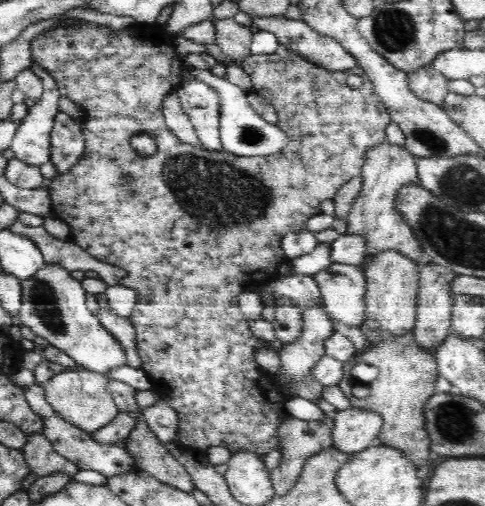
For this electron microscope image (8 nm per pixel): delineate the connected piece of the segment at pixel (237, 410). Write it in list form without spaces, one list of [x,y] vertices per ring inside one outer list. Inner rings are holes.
[[[83,21],[83,25],[63,24],[62,26],[53,26],[43,33],[37,34],[37,37],[31,40],[31,62],[35,65],[40,65],[43,69],[47,69],[56,79],[61,97],[69,98],[79,107],[82,136],[86,143],[82,157],[69,170],[65,170],[55,178],[47,181],[45,185],[52,201],[51,214],[54,218],[67,223],[71,229],[69,240],[72,243],[75,243],[86,253],[89,253],[90,257],[95,257],[95,259],[101,261],[102,264],[107,264],[111,268],[125,273],[119,279],[118,285],[137,290],[137,294],[139,294],[137,305],[129,317],[136,331],[137,356],[142,362],[142,370],[145,371],[151,382],[150,390],[154,391],[160,399],[166,401],[175,409],[177,416],[179,416],[177,440],[187,447],[205,451],[209,447],[221,446],[231,451],[231,454],[239,448],[249,448],[251,452],[269,455],[271,449],[280,445],[277,427],[285,421],[285,415],[278,415],[277,417],[249,417],[249,415],[255,415],[255,413],[249,413],[249,407],[259,405],[257,409],[263,411],[261,407],[267,407],[267,401],[261,401],[261,391],[263,391],[263,388],[266,385],[271,385],[280,391],[281,385],[256,363],[256,354],[267,345],[267,341],[260,340],[251,332],[249,320],[245,319],[242,311],[239,310],[238,297],[247,289],[247,285],[253,284],[253,279],[256,277],[263,281],[268,281],[267,270],[271,271],[272,278],[274,278],[273,271],[275,268],[289,260],[281,248],[282,238],[287,233],[305,230],[307,221],[313,215],[322,212],[321,201],[333,199],[336,196],[337,190],[341,189],[345,182],[360,175],[361,168],[364,165],[364,157],[368,151],[387,141],[385,138],[385,127],[392,121],[392,117],[381,98],[374,92],[373,84],[369,81],[361,67],[355,66],[353,69],[342,72],[329,71],[293,53],[284,45],[279,45],[275,53],[251,55],[240,63],[251,78],[250,93],[261,96],[276,109],[278,115],[276,124],[279,128],[285,130],[285,134],[289,136],[287,145],[279,153],[273,153],[273,155],[267,155],[267,157],[259,157],[258,155],[249,157],[235,155],[225,150],[216,152],[197,148],[195,145],[189,145],[181,141],[167,127],[164,120],[163,99],[170,92],[175,92],[176,89],[179,89],[179,86],[184,81],[182,73],[185,71],[183,58],[175,51],[173,39],[170,38],[171,36],[163,30],[163,27],[155,23],[136,23],[130,28],[123,30],[110,30],[103,25],[95,25],[95,23]],[[349,75],[363,77],[363,84],[358,88],[351,88],[347,84],[347,77]],[[143,135],[153,139],[154,145],[156,145],[156,152],[154,154],[143,155],[131,146],[133,138]]]

